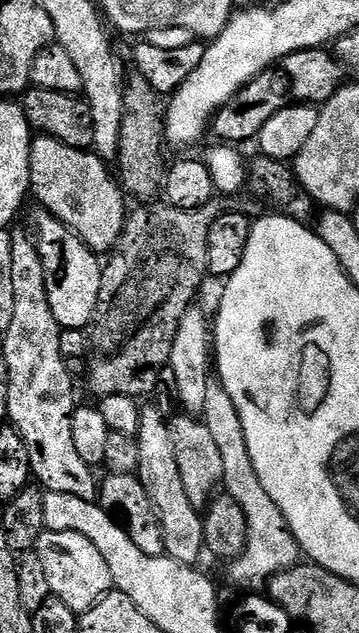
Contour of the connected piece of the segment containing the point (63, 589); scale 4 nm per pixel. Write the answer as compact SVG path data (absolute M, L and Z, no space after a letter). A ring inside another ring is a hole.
M46 530L42 538L38 538L34 554L42 558L42 566L46 569L52 595L66 602L66 606L70 606L70 610L77 614L90 611L98 601L113 591L110 566L106 558L102 558L102 550L98 550L98 546L94 546L94 542L90 542L90 538L80 532Z

